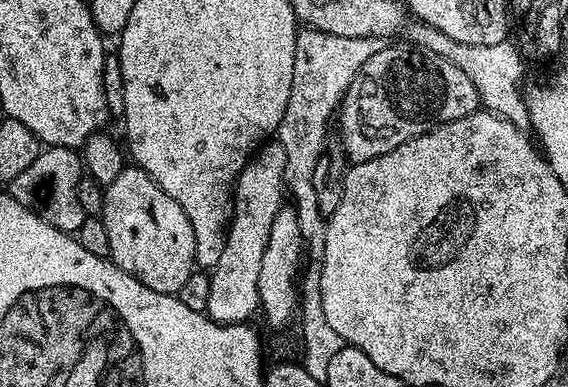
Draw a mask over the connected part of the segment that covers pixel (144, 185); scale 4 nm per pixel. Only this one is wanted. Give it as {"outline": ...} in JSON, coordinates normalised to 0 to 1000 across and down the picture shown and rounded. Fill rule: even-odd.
{"outline":[[[239,426],[222,429],[202,468],[183,475],[181,491],[185,506],[174,563],[181,581],[188,581],[188,615],[195,620],[192,669],[210,695],[259,736],[259,747],[273,747],[282,762],[310,762],[343,708],[343,602],[336,594],[336,571],[329,571],[329,550],[322,550],[322,540],[287,499],[283,481]]]}

